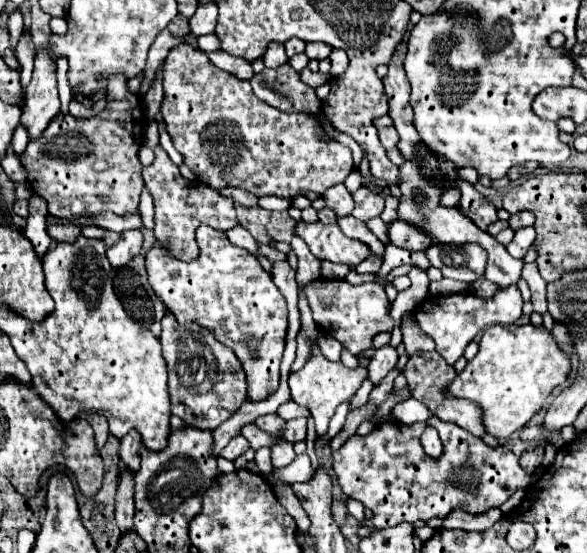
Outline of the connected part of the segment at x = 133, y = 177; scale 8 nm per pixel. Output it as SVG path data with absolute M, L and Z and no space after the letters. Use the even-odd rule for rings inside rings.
M111 78L107 84L107 108L89 120L75 118L71 114L57 114L51 120L51 126L43 132L43 138L29 142L25 154L21 156L21 164L27 170L27 180L33 186L33 192L47 200L49 212L55 218L73 220L85 212L115 212L119 216L139 214L139 198L143 190L141 170L143 164L139 160L139 148L143 138L143 106L137 94L127 90L127 78ZM97 164L103 164L103 172L97 170Z

